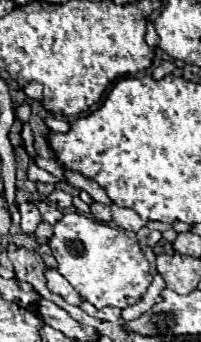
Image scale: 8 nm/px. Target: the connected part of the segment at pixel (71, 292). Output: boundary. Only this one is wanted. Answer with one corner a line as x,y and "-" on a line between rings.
47,270
45,274
47,274
47,286
49,286
51,292
59,294
59,296
61,296
65,302
69,302
69,304
81,306
83,298
79,296
79,292
77,292
57,270

